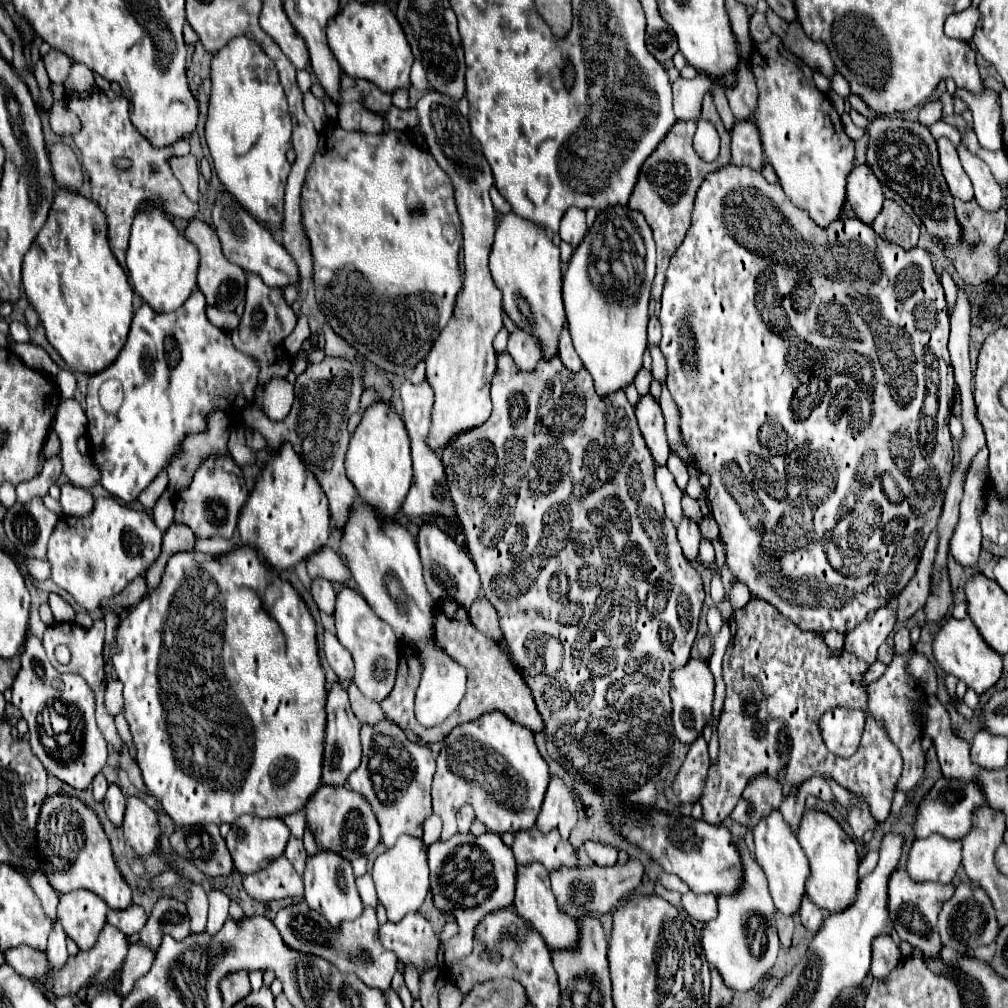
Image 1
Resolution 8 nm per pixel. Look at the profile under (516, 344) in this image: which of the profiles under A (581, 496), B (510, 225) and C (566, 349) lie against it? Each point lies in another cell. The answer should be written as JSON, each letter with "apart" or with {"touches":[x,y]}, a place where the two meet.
{"A":{"touches":[518,365]},"B":{"touches":[536,338]},"C":"apart"}

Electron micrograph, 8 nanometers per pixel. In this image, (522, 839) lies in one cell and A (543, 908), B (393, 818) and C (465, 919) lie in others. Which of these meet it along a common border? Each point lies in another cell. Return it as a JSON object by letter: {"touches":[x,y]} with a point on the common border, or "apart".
{"A":{"touches":[536,861]},"B":"apart","C":{"touches":[513,855]}}

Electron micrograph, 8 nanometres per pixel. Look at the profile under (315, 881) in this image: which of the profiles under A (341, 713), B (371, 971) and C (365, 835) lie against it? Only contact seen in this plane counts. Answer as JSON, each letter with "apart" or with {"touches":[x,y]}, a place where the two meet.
{"A":"apart","B":{"touches":[327,919]},"C":{"touches":[336,851]}}

